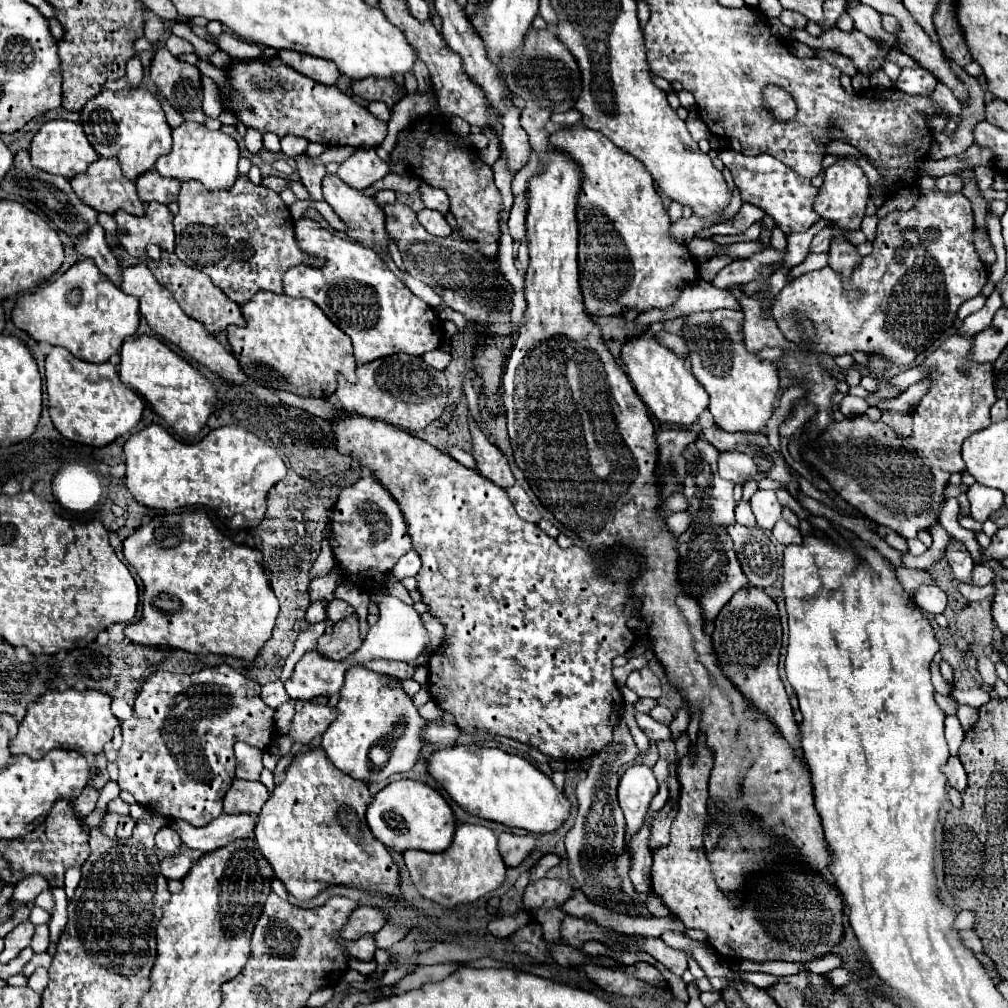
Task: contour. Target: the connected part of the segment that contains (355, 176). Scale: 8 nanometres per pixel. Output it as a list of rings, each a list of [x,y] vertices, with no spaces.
[[[360,149],[354,151],[352,157],[348,157],[338,167],[338,177],[350,185],[352,189],[366,189],[372,183],[380,181],[390,173],[390,165],[382,161],[374,149]]]

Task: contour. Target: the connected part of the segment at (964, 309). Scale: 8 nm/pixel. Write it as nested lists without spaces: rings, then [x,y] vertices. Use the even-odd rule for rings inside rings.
[[[982,295],[968,299],[968,301],[958,309],[958,319],[962,319],[962,321],[964,321],[968,315],[972,315],[972,313],[980,311],[980,309],[984,307],[984,301],[986,301],[986,297],[982,297]]]

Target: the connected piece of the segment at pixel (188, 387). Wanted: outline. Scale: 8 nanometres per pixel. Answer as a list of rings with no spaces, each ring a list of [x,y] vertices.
[[[142,335],[138,339],[126,339],[120,351],[118,375],[120,381],[140,393],[182,439],[198,435],[216,403],[216,389],[190,363],[178,357],[168,345],[164,345],[156,337]]]

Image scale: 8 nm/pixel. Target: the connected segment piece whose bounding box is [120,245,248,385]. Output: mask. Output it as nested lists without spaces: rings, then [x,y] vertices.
[[[150,245],[146,249],[146,257],[140,259],[138,265],[134,267],[120,267],[122,269],[122,291],[128,293],[128,295],[134,295],[138,297],[140,301],[140,315],[148,321],[150,329],[156,331],[156,335],[164,337],[166,341],[174,343],[176,347],[180,347],[186,355],[190,355],[196,363],[208,367],[212,373],[220,375],[224,381],[230,381],[232,385],[242,385],[246,383],[246,373],[242,373],[242,367],[238,365],[238,359],[234,357],[232,351],[228,351],[224,345],[220,345],[216,341],[214,335],[210,335],[202,323],[190,319],[182,309],[180,305],[176,303],[176,299],[172,297],[172,293],[168,289],[164,289],[156,279],[154,275],[150,273],[150,269],[146,267],[146,259],[160,259],[160,247],[158,245]]]

